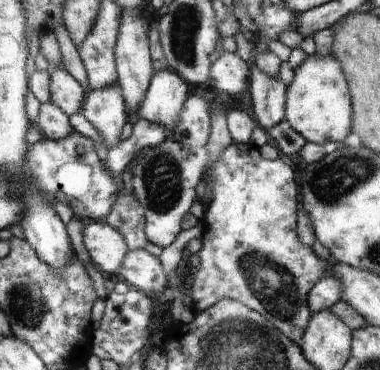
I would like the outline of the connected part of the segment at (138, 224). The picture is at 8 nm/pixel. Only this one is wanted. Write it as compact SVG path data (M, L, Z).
M121 195L105 220L124 236L128 250L144 249L148 244L144 210L134 196Z

